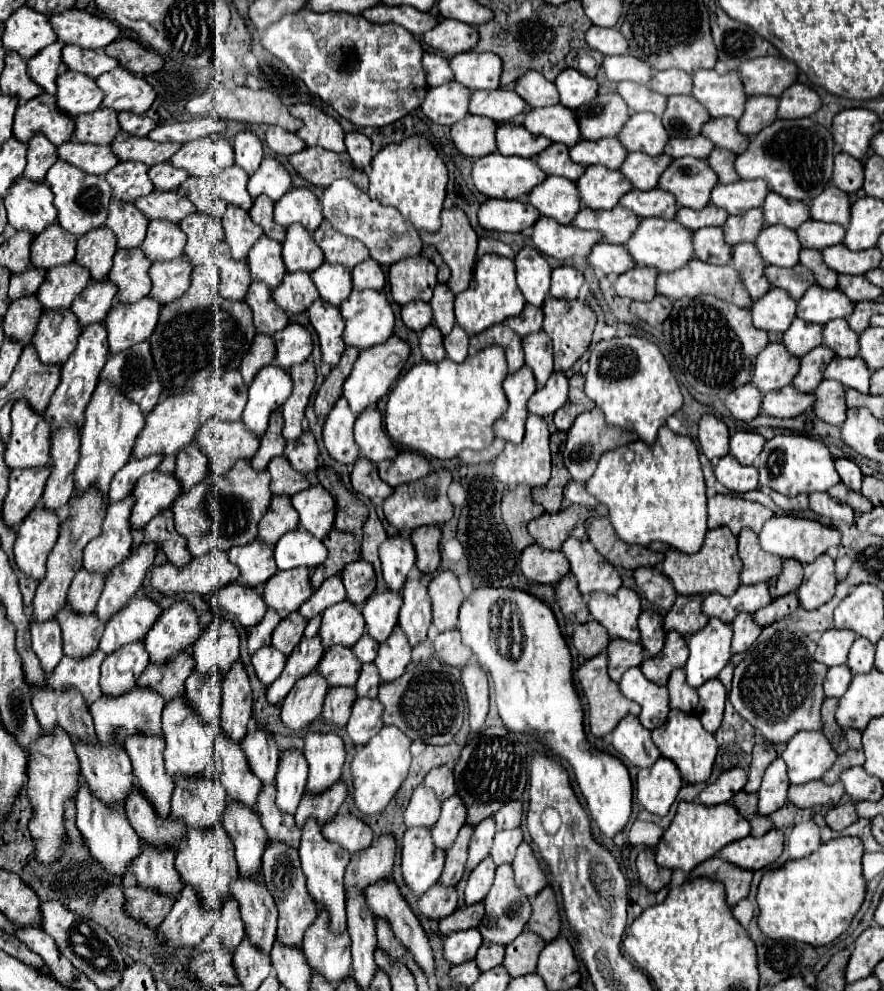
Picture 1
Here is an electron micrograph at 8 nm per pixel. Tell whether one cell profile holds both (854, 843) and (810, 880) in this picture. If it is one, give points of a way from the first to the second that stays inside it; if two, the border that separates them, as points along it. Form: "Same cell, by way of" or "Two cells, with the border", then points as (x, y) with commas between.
Same cell, by way of (828, 852)

